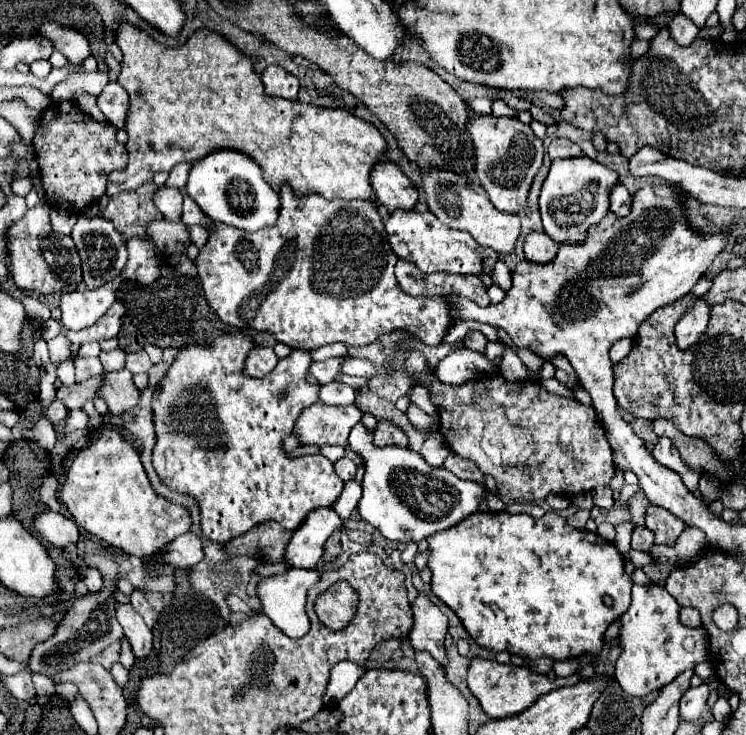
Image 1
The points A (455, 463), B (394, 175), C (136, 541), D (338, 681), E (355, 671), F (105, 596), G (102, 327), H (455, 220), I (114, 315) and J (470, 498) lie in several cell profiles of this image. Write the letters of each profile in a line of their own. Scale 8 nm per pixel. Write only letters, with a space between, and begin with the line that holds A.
A
B
C
D E
F
G I
H
J

